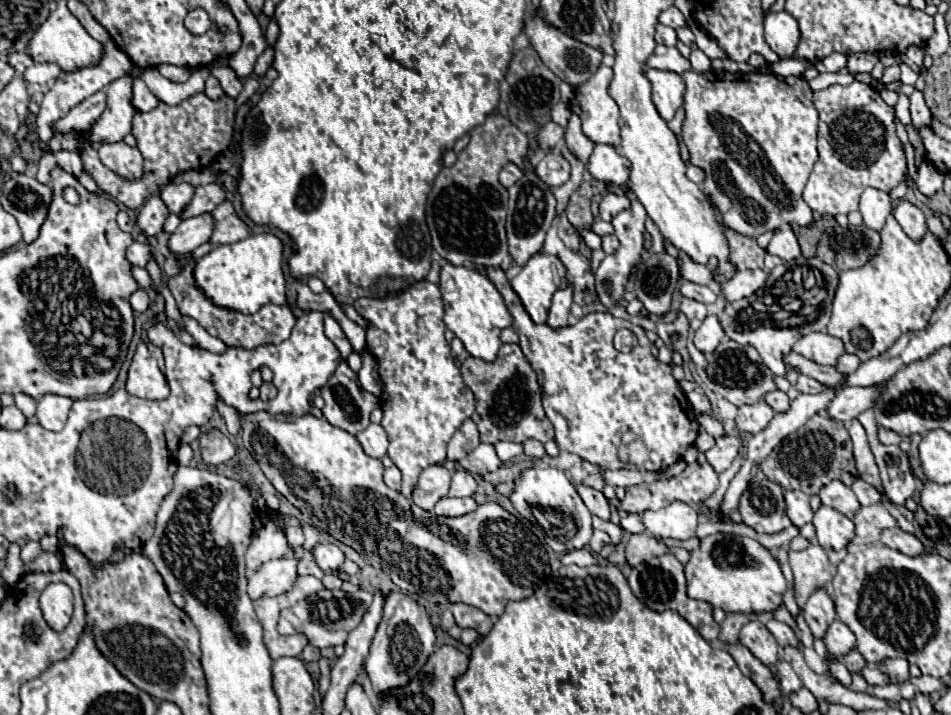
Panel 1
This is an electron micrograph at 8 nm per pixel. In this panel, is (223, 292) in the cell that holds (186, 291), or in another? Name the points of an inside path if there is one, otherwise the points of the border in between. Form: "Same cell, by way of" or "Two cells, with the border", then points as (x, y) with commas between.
Two cells, with the border (197, 260), (193, 272), (196, 285), (216, 305), (227, 307), (246, 315), (254, 314), (264, 305), (269, 305), (270, 303), (277, 305)

